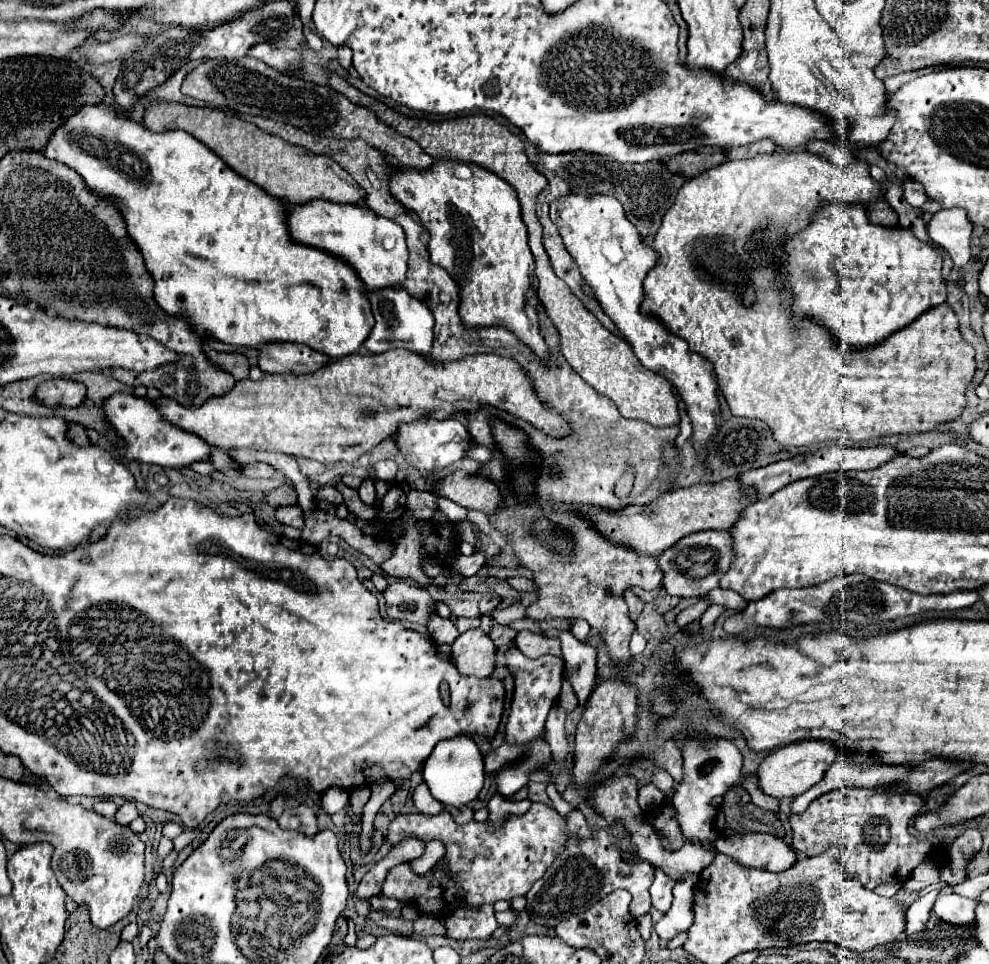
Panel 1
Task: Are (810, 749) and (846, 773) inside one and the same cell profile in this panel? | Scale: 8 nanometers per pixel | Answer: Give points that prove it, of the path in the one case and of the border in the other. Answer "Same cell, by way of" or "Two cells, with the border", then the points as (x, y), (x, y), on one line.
Two cells, with the border (793, 798), (800, 796), (803, 792), (809, 790), (811, 786), (820, 782), (828, 767), (831, 767), (832, 763), (838, 760), (840, 753)

